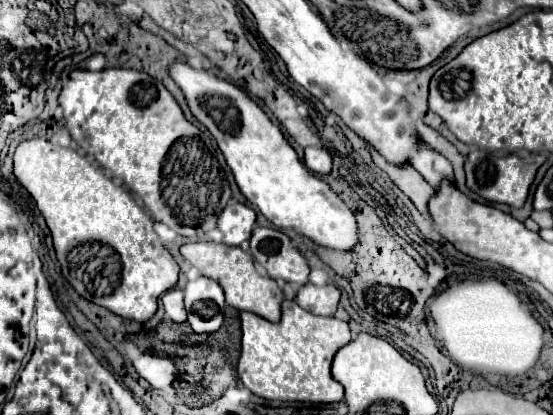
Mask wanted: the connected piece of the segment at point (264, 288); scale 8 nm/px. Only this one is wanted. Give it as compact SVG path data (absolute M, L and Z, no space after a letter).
M194 242L194 244L184 244L180 248L182 256L200 270L200 274L216 280L224 294L226 294L226 304L236 308L236 310L248 310L256 312L258 316L278 322L280 320L280 304L284 300L282 290L270 276L262 276L254 268L254 258L244 252L242 248L228 248L218 242Z

